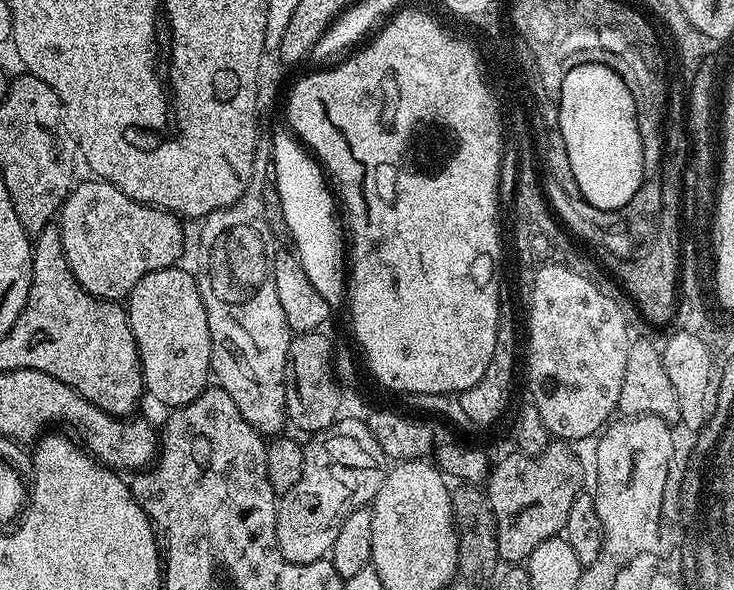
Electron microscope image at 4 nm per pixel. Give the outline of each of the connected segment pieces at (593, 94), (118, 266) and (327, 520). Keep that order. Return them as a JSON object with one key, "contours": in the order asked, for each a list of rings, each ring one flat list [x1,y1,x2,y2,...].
{"contours":[[[584,63,574,66,570,70,568,84,562,86,559,129,565,140,578,190,591,206,603,208,605,204,624,204,624,196,628,195,631,181,636,176,638,159,643,155,643,138,637,133,634,98,629,95,620,73,605,64]],[[87,179,76,184,60,205,62,250,81,288,103,300,120,302,146,274,171,268,179,261,176,259,184,252,184,228,180,225,183,223,175,212,139,204,110,182]],[[345,418,326,430,315,433,312,440,304,448,304,465,302,474,293,488,278,500,276,509,276,537,280,552,290,562,309,564,315,560,325,559,334,546,334,538,338,538,338,530,342,530,342,522,354,510,371,505,378,494,385,475,390,467,388,455,374,442,374,434,370,434,367,423,360,418]]]}

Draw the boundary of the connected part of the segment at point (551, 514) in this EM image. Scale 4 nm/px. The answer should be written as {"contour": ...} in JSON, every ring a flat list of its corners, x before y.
{"contour":[[552,442,545,452,537,456,527,456,525,452,516,450,513,451,513,456,504,456,497,464,495,461,486,481,486,495,494,514,496,541,501,561,527,561,529,554,538,550,542,542,559,537,563,533,566,514,570,514,570,505,585,487,584,468,572,448,575,447,564,442]]}

